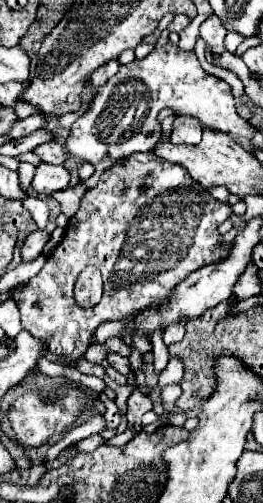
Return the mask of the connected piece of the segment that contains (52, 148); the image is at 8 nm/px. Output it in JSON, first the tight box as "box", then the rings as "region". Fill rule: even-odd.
{"box":[35,143,67,165],"region":[[[47,143],[47,145],[39,145],[35,151],[35,155],[39,155],[41,161],[47,161],[47,163],[55,163],[55,165],[61,165],[65,159],[67,159],[67,153],[61,145],[57,143]]]}

